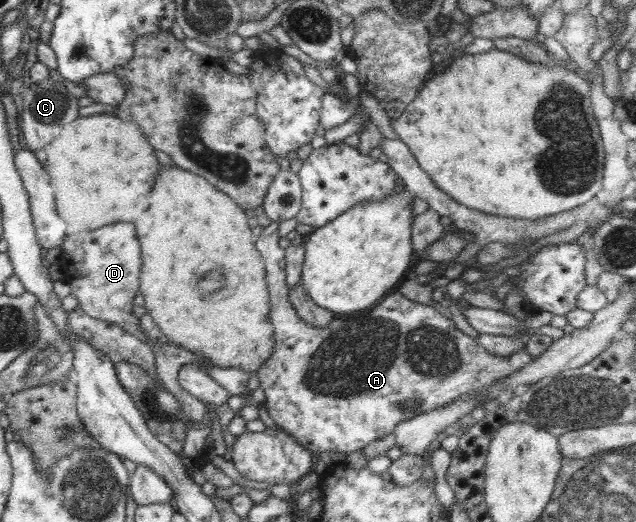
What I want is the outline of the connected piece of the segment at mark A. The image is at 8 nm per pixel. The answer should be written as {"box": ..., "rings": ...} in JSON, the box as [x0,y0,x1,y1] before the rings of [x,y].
{"box":[255,222,536,455],"rings":[[[272,222],[255,239],[266,272],[271,330],[276,333],[271,356],[260,366],[256,375],[259,388],[266,395],[262,412],[268,413],[277,427],[315,455],[327,451],[349,455],[362,450],[372,441],[393,434],[398,423],[490,388],[490,385],[534,362],[536,357],[526,349],[504,357],[488,353],[476,338],[462,333],[450,318],[444,317],[437,309],[412,301],[398,291],[384,296],[378,304],[363,313],[334,315],[332,323],[326,327],[306,323],[300,319],[289,300],[285,282],[285,249],[278,244],[278,226],[278,222]]]}

